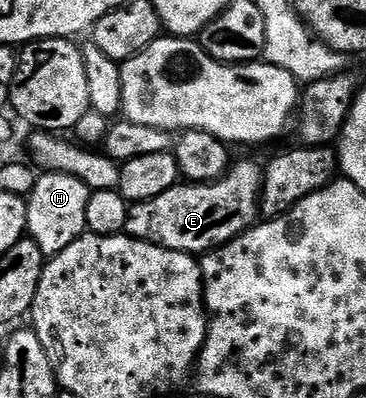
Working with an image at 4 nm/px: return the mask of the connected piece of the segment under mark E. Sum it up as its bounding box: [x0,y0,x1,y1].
[125,161,264,255]

